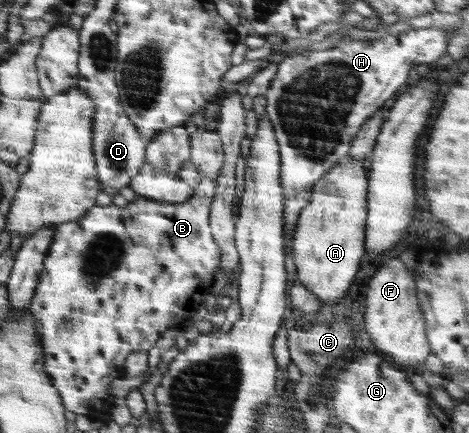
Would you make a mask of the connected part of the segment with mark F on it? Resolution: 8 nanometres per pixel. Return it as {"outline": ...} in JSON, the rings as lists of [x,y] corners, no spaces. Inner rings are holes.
{"outline":[[[398,258],[388,260],[370,280],[366,294],[366,311],[363,318],[366,333],[372,346],[388,355],[396,365],[412,367],[433,355],[425,332],[424,314],[416,297],[416,282],[412,267]]]}

